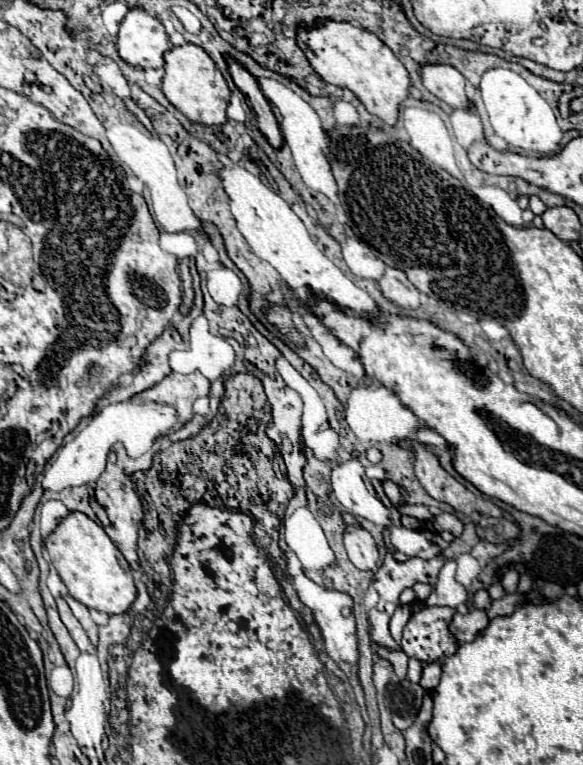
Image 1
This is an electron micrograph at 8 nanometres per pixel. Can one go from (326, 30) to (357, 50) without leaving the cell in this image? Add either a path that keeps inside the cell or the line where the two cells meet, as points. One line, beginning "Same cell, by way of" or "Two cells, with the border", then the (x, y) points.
Same cell, by way of (341, 41)

